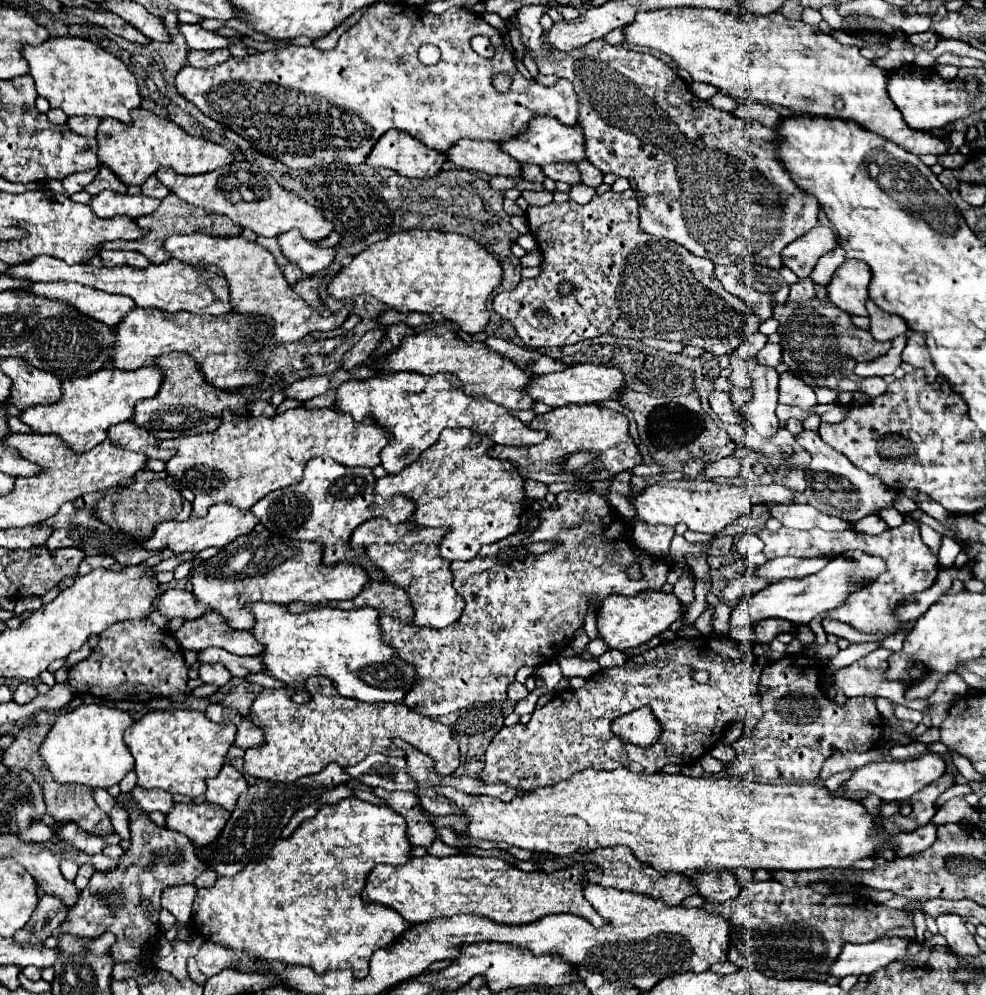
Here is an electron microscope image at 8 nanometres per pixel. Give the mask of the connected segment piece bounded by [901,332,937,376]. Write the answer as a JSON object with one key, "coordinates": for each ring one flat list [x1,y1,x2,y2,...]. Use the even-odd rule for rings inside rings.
{"coordinates":[[909,332,909,338,907,338,907,344,905,344,905,350,903,350,901,358,903,358,903,362,907,362,915,368,925,368,927,372,937,376,937,370,933,366,933,360,929,358,929,350,927,350,923,334]]}

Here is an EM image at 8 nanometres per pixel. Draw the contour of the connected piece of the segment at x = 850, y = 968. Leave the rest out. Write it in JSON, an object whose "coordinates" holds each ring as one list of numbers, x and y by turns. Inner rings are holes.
{"coordinates":[[881,938,869,944,843,944,841,954,837,960,829,966,825,976,871,976,877,970,885,968,891,962,903,962,907,966,923,966,917,962,909,962,909,956,905,952,907,944,911,940,907,938]]}

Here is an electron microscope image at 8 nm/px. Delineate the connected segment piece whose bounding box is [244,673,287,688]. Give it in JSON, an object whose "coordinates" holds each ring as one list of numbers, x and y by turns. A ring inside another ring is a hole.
{"coordinates":[[263,673,249,674,244,677,245,681,253,682,262,685,265,688,286,688,283,682,279,682,279,680,275,680,275,678,271,678]]}

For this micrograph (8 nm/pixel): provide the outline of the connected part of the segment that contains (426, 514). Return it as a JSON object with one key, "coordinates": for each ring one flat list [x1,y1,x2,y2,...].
{"coordinates":[[467,428,443,430,439,440,429,446,417,462,395,476,379,478,373,494,383,498,401,494,413,500,415,512,409,522,415,528,447,528,447,534,439,542,441,558,449,562,475,558,481,546,515,534,523,506,531,504,523,494,523,478,509,462,491,458,487,454,491,446,493,442,489,438,477,436]]}

